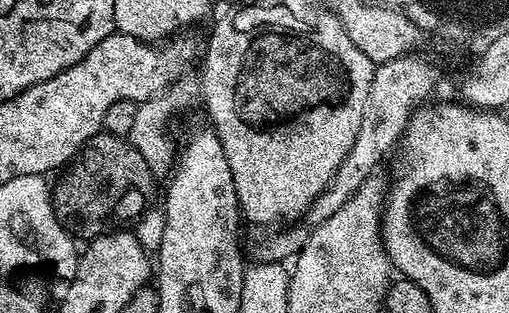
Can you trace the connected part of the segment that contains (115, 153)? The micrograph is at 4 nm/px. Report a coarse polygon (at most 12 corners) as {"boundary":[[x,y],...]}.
{"boundary":[[94,136],[51,188],[80,241],[139,220],[156,187],[127,138]]}

